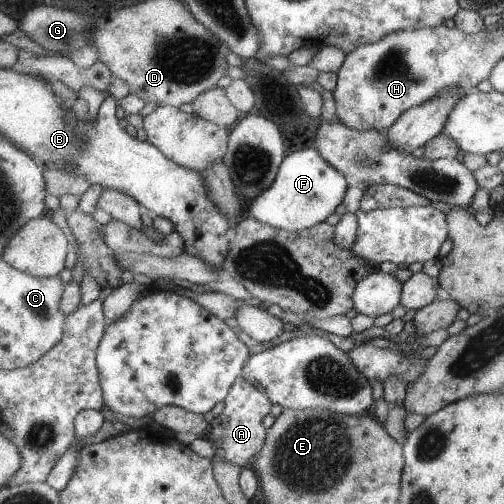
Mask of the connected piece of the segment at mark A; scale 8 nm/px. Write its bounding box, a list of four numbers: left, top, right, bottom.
[211,377,273,466]

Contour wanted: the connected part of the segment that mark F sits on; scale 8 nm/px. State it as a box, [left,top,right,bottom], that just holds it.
[246,146,350,231]

